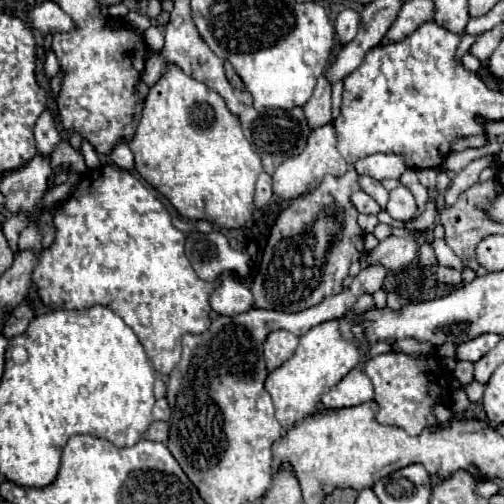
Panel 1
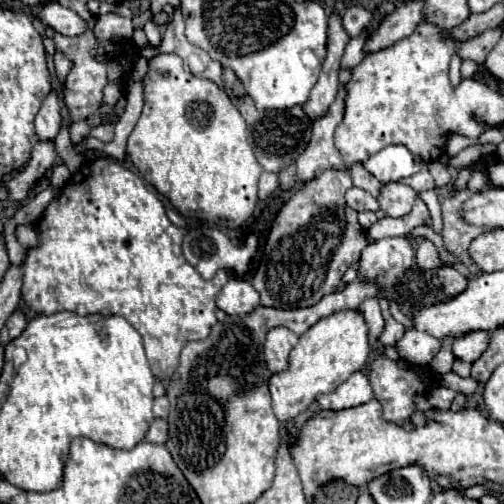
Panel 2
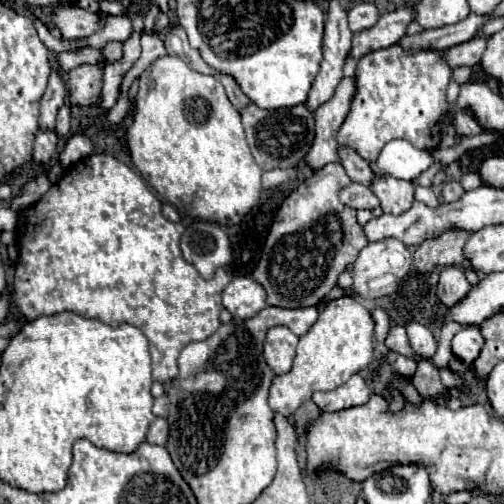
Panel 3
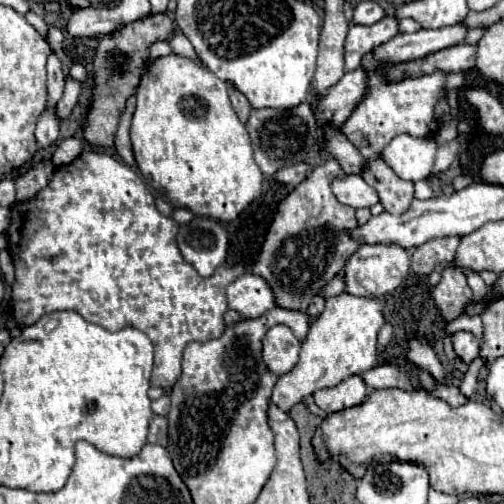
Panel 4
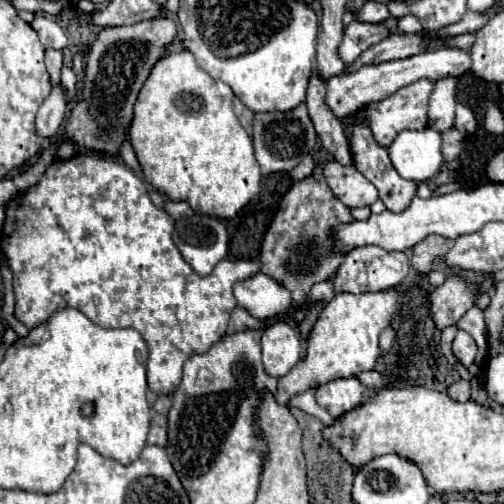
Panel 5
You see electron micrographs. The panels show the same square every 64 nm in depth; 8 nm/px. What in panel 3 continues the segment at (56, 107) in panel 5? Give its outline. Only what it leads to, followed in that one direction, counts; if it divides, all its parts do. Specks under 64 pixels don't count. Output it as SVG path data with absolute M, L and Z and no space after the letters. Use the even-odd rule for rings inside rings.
M38 130L36 134L36 142L34 142L34 150L32 150L32 160L36 164L48 164L52 160L52 156L58 150L58 138L54 132L50 130Z

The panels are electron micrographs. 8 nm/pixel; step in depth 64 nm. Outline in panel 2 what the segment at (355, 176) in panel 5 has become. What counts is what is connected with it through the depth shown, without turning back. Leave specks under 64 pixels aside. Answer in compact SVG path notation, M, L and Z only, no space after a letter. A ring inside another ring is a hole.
M356 186L346 192L346 204L350 208L354 208L356 212L368 212L368 210L376 212L380 208L378 200L372 194L368 194L368 192L364 192L362 188L356 188Z

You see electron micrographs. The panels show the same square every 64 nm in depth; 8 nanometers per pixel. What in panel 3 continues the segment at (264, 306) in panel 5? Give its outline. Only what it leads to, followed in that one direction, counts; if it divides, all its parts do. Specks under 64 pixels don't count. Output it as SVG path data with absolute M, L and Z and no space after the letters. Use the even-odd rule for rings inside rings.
M236 276L222 292L222 306L236 318L252 318L266 306L264 288L250 276Z

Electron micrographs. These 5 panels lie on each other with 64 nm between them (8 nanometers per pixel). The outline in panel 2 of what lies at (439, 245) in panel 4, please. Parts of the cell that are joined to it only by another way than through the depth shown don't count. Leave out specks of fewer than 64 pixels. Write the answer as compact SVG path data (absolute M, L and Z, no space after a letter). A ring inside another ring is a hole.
M462 190L462 192L458 192L454 198L448 198L448 196L444 198L444 202L442 202L442 218L444 218L442 238L444 238L444 246L446 246L454 256L458 256L458 258L466 264L466 268L468 268L472 274L478 274L480 270L478 270L476 262L470 258L468 246L470 246L470 242L472 242L476 236L480 236L480 234L484 234L484 232L488 232L488 230L492 230L492 228L474 226L474 224L468 224L468 222L462 218L460 208L462 208L464 200L470 200L472 196L474 196L474 192ZM423 239L419 243L418 252L416 252L416 262L424 270L438 269L438 266L440 266L438 252L436 252L434 244L429 239Z

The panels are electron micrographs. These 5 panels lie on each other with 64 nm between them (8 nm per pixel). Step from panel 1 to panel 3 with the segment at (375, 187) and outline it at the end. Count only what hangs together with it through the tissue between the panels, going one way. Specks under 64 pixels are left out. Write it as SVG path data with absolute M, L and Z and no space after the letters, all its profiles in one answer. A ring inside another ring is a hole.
M340 148L340 158L342 158L342 166L344 166L344 170L346 170L346 174L350 176L352 182L358 182L358 184L364 184L364 186L372 184L374 174L372 174L368 162L362 160L354 150Z

